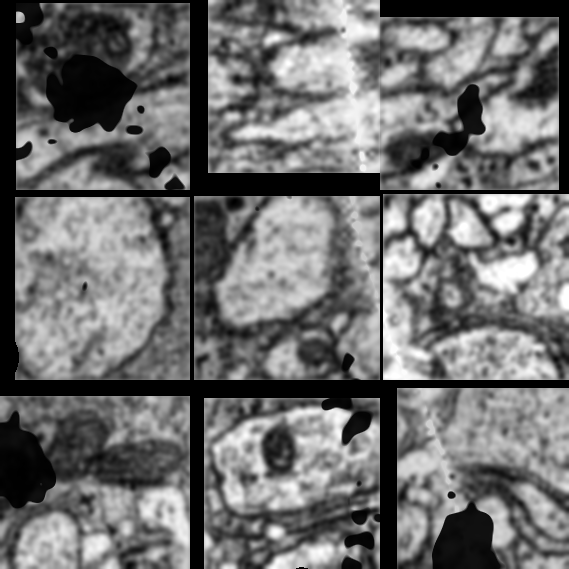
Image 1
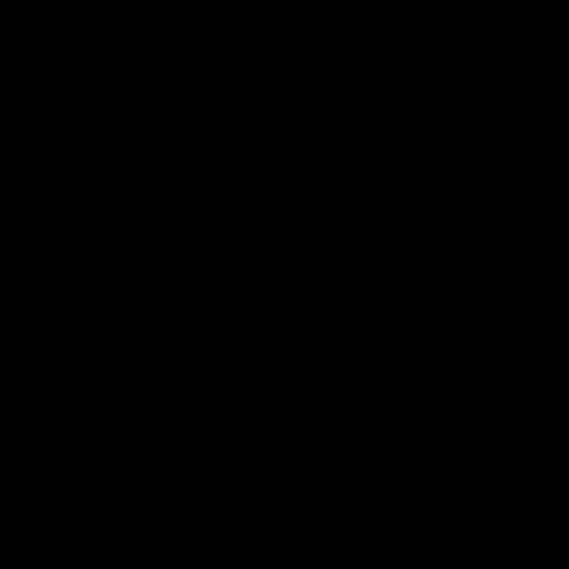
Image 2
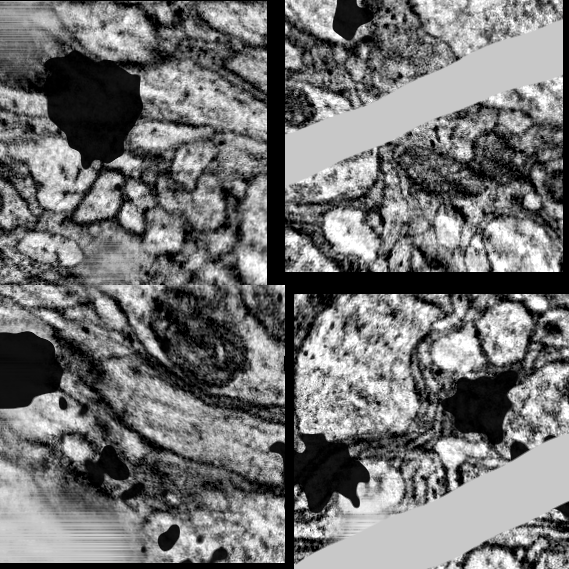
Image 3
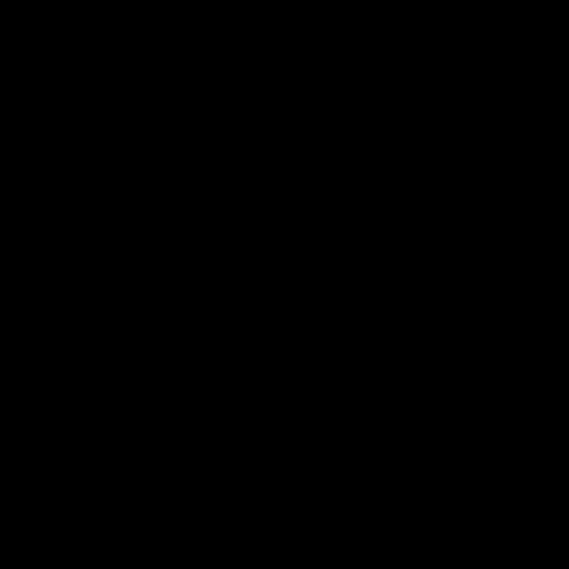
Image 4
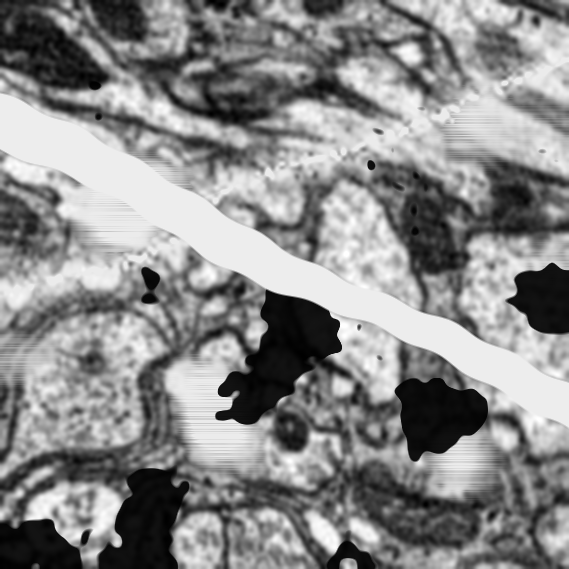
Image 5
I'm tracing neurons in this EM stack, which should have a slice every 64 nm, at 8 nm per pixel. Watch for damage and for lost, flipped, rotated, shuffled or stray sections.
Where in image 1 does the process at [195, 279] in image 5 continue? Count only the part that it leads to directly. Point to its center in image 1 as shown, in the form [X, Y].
[402, 258]

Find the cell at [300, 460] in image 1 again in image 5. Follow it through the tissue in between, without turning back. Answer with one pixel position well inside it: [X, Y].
[288, 451]

